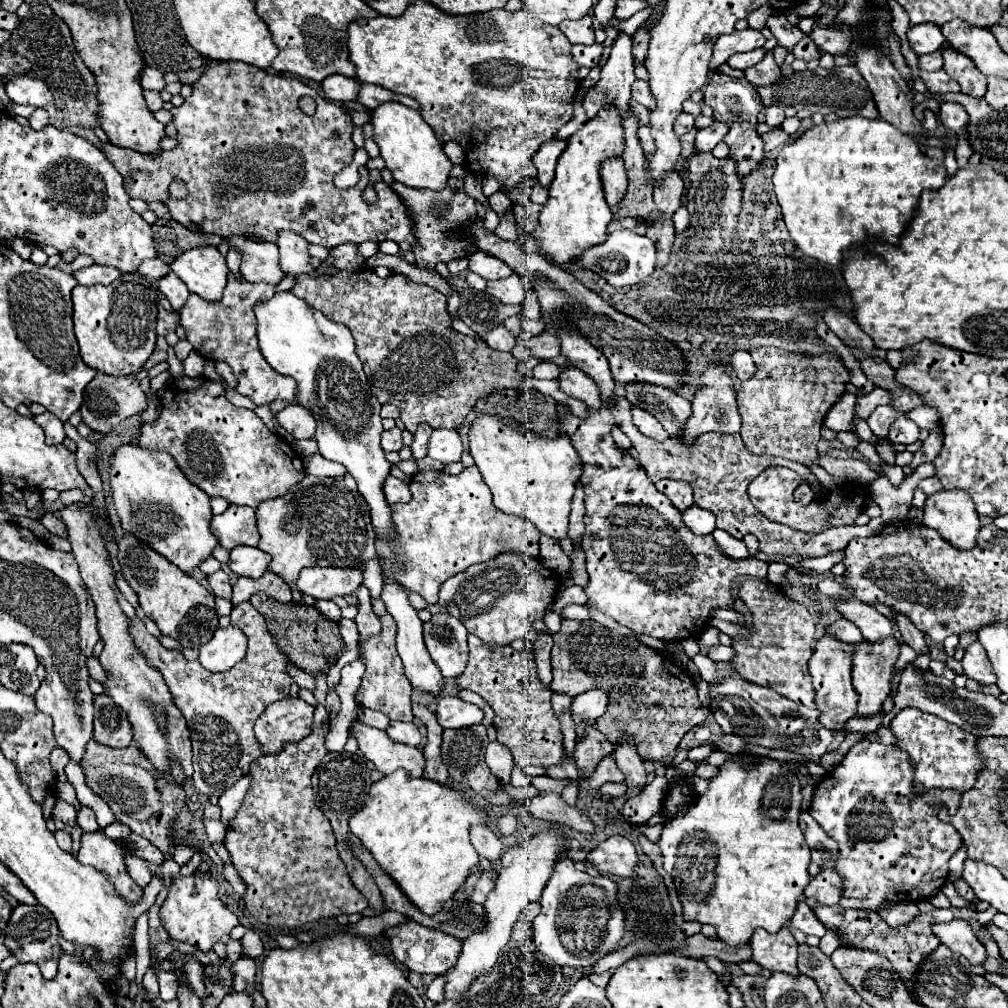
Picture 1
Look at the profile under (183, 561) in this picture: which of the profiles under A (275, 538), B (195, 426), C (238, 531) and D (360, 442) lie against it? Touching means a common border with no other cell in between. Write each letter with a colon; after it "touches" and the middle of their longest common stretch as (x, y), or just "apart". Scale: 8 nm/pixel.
A: apart
B: touches (177, 466)
C: touches (213, 532)
D: apart

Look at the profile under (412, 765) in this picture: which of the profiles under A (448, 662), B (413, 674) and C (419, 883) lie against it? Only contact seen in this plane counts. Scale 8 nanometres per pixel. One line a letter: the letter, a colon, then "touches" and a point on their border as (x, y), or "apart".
A: apart
B: apart
C: touches (404, 771)

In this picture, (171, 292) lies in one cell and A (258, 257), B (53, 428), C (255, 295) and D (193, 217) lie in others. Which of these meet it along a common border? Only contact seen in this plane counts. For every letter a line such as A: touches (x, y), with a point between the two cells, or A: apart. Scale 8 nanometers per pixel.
A: apart
B: apart
C: touches (185, 303)
D: apart

